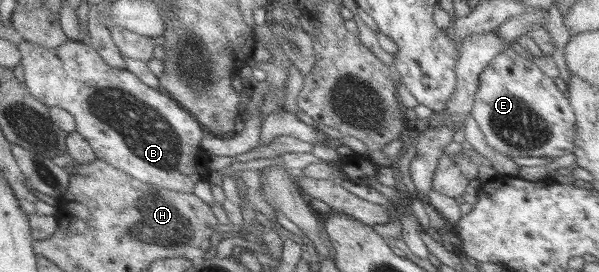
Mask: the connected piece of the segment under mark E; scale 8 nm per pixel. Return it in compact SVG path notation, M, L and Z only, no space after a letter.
M509 46L496 54L479 73L470 116L483 134L486 145L495 153L505 157L539 157L555 159L573 150L575 136L575 118L565 97L553 83L524 55L519 55Z

